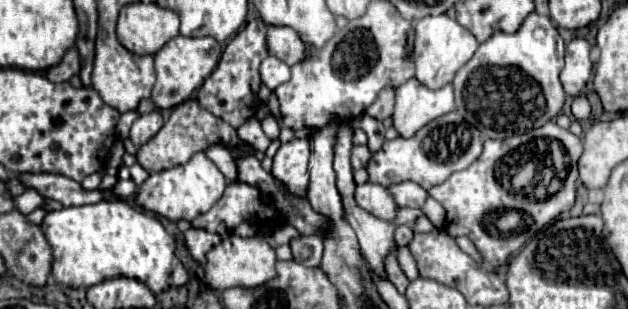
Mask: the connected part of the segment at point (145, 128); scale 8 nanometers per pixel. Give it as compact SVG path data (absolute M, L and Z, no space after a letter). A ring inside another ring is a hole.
M153 110L149 114L139 116L133 122L133 126L131 126L131 140L133 140L133 144L137 148L143 146L145 142L149 142L159 132L161 126L163 126L163 116L161 116L159 110Z

